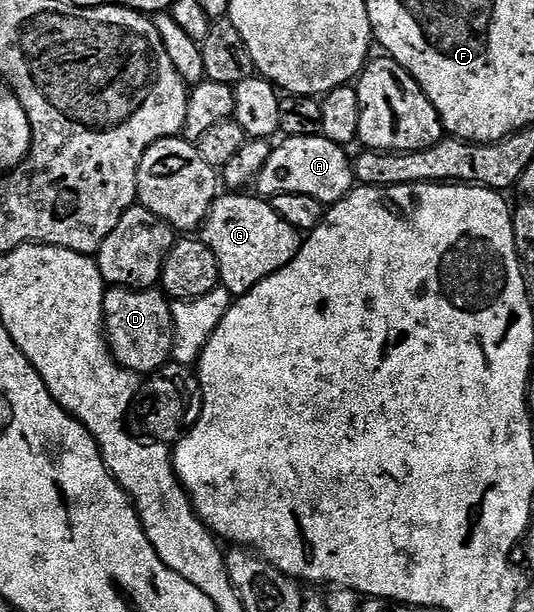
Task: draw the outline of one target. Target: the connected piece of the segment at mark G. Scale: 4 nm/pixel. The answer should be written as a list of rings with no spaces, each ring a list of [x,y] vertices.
[[[254,194],[226,195],[230,196],[219,195],[211,206],[204,225],[204,239],[212,254],[216,254],[221,287],[237,298],[276,274],[276,270],[288,266],[302,247],[303,237],[265,199]]]

